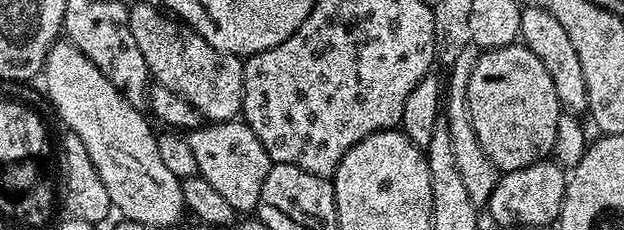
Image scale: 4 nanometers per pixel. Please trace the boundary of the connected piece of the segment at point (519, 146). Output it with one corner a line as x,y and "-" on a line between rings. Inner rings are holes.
517,41
498,49
481,50
467,75
468,88
464,91
468,98
466,119
472,124
472,132
482,153
496,166
497,172
526,169
552,155
562,114
560,98
554,89
554,81
550,81
550,73
546,73
546,65
542,65
542,61
538,61
538,57
534,57
528,47

